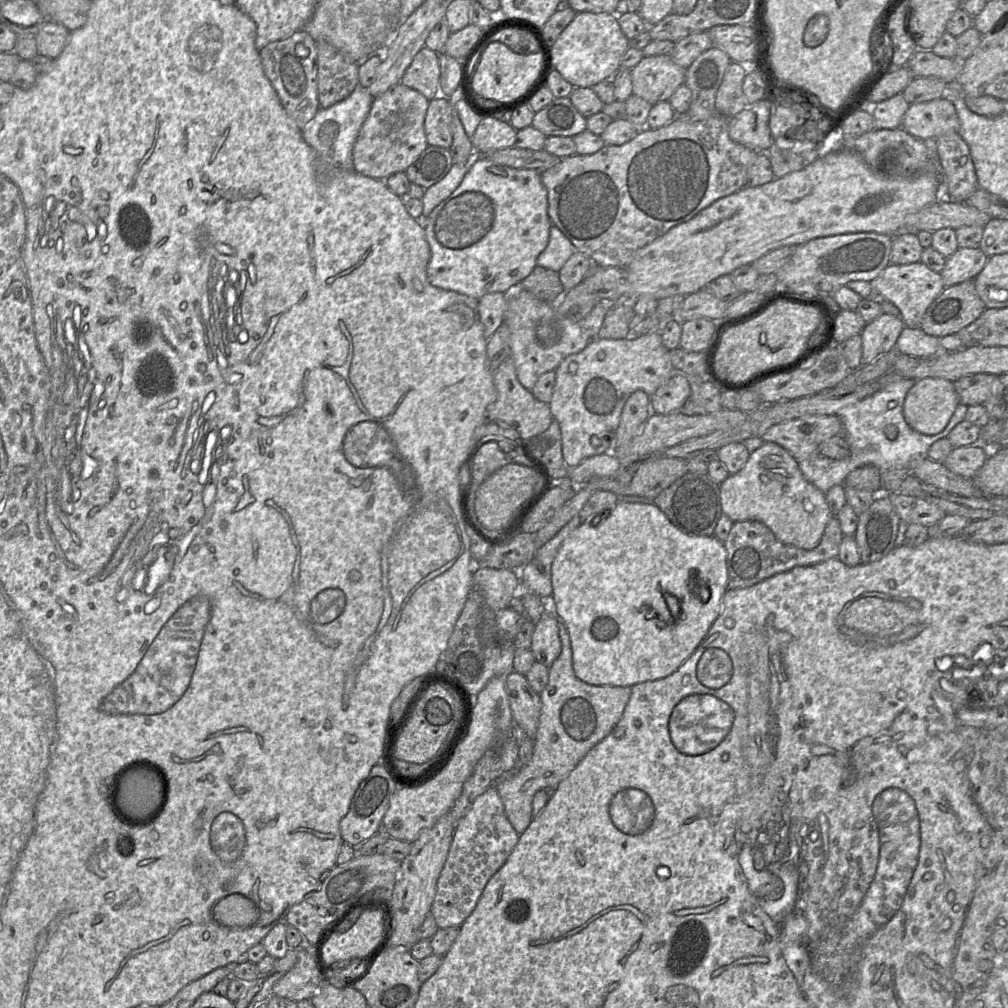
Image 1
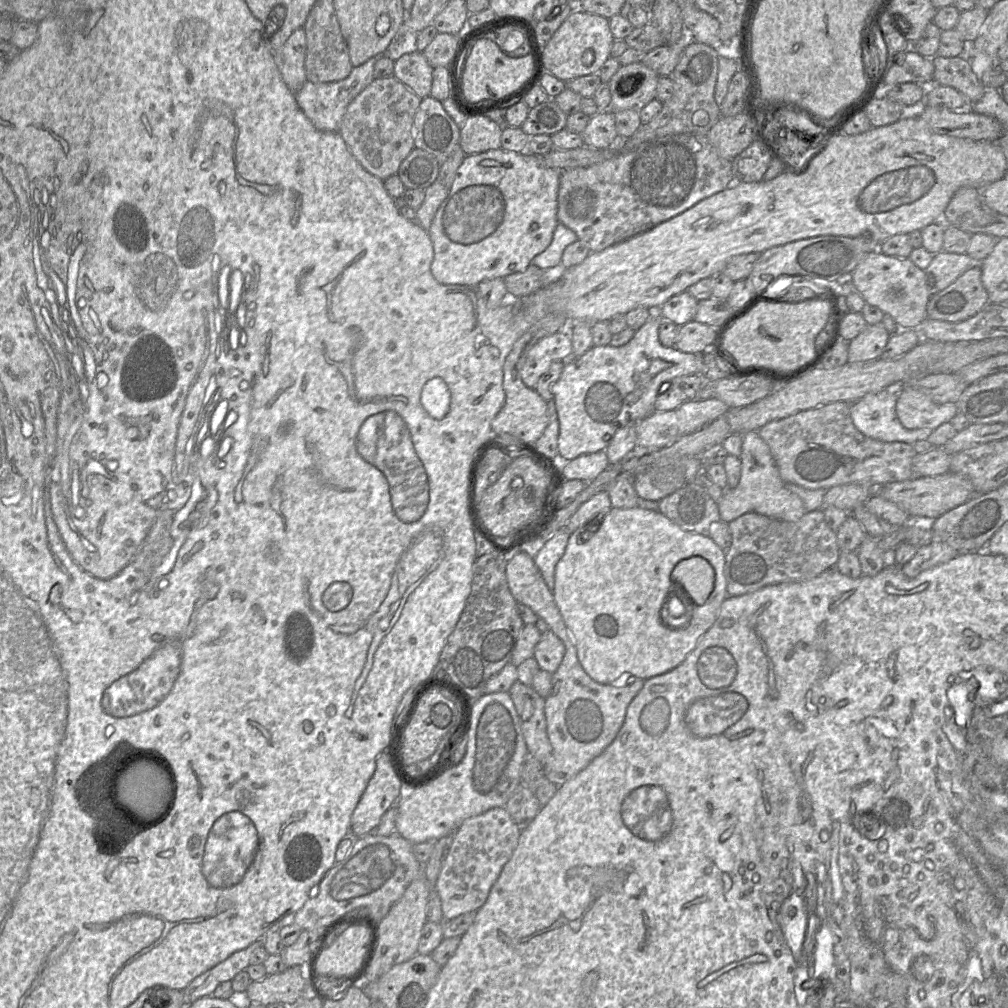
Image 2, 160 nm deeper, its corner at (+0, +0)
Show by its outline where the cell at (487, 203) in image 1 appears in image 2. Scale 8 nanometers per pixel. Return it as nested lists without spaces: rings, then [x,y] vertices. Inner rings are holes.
[[[496,149],[484,153],[466,155],[463,163],[456,172],[448,196],[438,208],[431,226],[427,231],[434,249],[434,257],[430,267],[433,277],[444,285],[477,286],[484,280],[504,278],[513,273],[524,272],[528,266],[532,264],[532,259],[545,251],[552,242],[555,228],[559,224],[557,218],[559,182],[560,172],[546,166],[541,157],[535,156],[529,152],[517,153]]]

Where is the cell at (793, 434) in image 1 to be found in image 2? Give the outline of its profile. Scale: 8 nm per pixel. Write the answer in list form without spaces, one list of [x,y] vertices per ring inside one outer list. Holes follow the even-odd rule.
[[[847,402],[829,403],[769,422],[758,430],[758,434],[769,446],[785,483],[808,489],[856,483],[875,489],[890,482],[914,478],[912,461],[916,451],[913,446],[864,435],[853,424]]]

